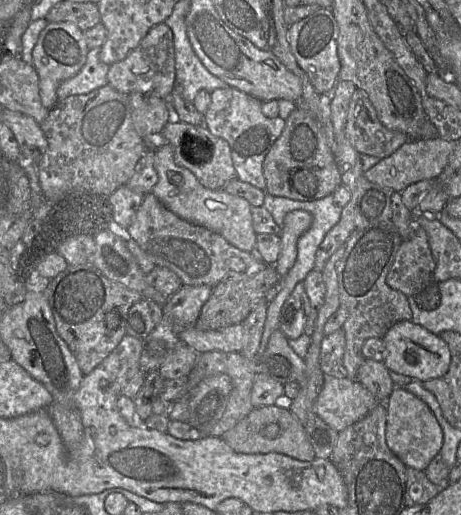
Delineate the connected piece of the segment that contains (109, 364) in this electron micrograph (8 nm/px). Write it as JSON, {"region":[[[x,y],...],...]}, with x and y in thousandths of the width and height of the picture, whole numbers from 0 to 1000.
{"region":[[[273,649],[223,699],[219,709],[239,724],[236,744],[254,767],[291,775],[306,755],[319,728],[302,707],[308,682],[310,658]]]}

